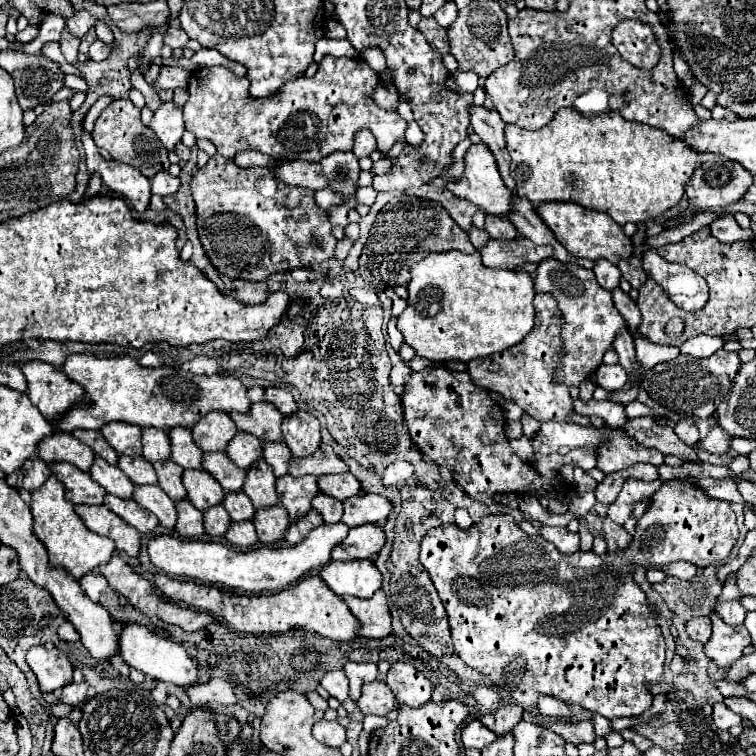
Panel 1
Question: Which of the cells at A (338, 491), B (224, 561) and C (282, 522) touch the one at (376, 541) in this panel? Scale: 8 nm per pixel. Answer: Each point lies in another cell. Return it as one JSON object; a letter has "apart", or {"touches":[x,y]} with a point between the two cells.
{"A":"apart","B":{"touches":[338,543]},"C":"apart"}

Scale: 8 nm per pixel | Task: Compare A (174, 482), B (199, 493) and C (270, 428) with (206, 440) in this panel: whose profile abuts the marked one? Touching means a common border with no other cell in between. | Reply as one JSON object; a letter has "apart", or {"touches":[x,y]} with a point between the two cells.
{"A":"apart","B":"apart","C":{"touches":[233,421]}}

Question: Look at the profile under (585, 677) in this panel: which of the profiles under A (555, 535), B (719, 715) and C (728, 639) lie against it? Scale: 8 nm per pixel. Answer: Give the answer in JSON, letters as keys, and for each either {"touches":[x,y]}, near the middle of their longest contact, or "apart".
{"A":{"touches":[556,546]},"B":"apart","C":"apart"}

